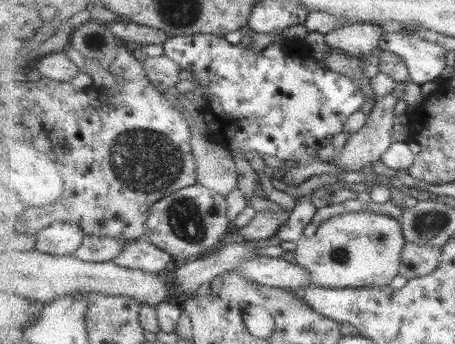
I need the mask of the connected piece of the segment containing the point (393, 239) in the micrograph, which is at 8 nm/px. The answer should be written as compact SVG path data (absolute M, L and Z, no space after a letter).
M366 207L359 212L337 214L321 223L313 237L305 237L297 249L286 251L282 257L307 268L317 286L331 289L383 287L391 286L402 273L407 243L402 223L387 214L371 212Z

